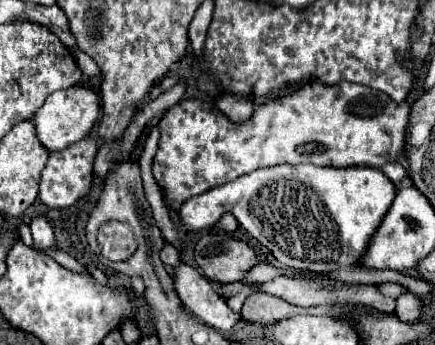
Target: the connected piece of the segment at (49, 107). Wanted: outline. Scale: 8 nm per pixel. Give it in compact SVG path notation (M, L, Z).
M76 85L64 91L54 91L54 95L48 95L46 103L34 113L32 123L42 147L46 147L48 151L62 151L68 145L88 137L98 115L100 115L100 105L96 93L92 89Z

